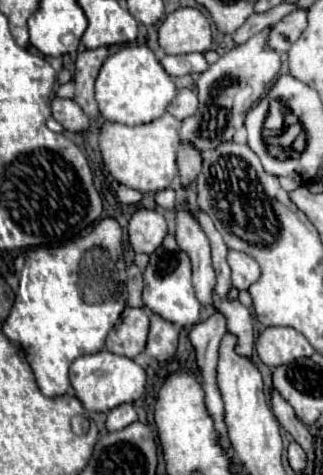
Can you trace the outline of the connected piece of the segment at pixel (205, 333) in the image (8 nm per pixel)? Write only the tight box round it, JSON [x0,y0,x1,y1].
[190,311,232,455]

